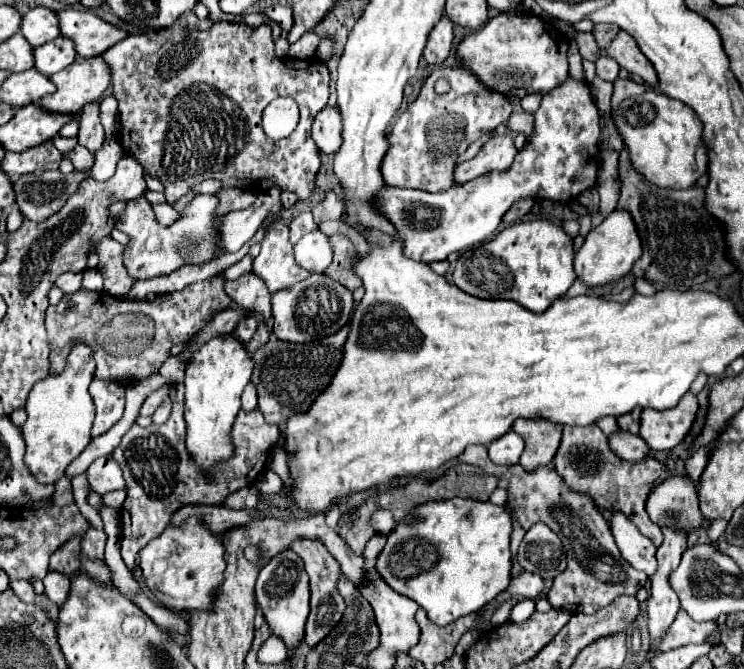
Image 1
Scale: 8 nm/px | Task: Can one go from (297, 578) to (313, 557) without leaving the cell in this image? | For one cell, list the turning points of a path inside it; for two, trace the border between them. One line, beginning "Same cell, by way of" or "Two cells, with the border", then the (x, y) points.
Two cells, with the border (289, 549), (302, 558), (310, 579), (311, 598), (304, 639)

